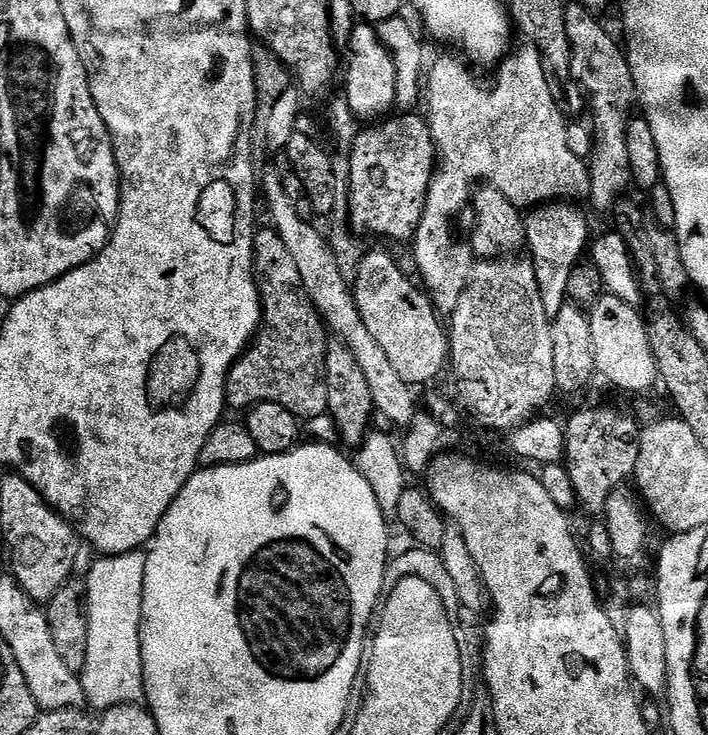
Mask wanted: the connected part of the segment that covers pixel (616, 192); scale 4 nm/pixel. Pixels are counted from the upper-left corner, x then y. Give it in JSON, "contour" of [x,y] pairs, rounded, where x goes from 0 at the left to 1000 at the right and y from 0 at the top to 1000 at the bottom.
{"contour":[[[802,3],[797,7],[797,23],[799,24],[799,52],[805,54],[805,90],[808,91],[808,105],[819,113],[825,121],[828,132],[828,147],[836,151],[836,214],[829,214],[828,222],[833,237],[833,276],[845,287],[853,288],[869,284],[876,267],[893,250],[893,233],[890,231],[890,214],[884,205],[884,177],[887,166],[894,156],[893,141],[900,140],[901,132],[893,97],[887,88],[887,78],[883,67],[870,61],[870,54],[857,44],[847,38],[847,33],[840,20],[823,11],[818,3]]]}

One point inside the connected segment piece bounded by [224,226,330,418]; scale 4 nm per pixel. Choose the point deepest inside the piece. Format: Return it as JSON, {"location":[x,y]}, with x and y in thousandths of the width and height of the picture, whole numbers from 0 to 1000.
{"location":[404,497]}

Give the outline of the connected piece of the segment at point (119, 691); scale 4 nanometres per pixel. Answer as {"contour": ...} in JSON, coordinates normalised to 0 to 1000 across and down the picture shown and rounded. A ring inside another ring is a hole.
{"contour":[[[202,750],[136,759],[121,782],[124,883],[113,927],[126,959],[151,966],[174,958],[205,956],[203,913],[198,888],[201,808],[206,786]]]}

